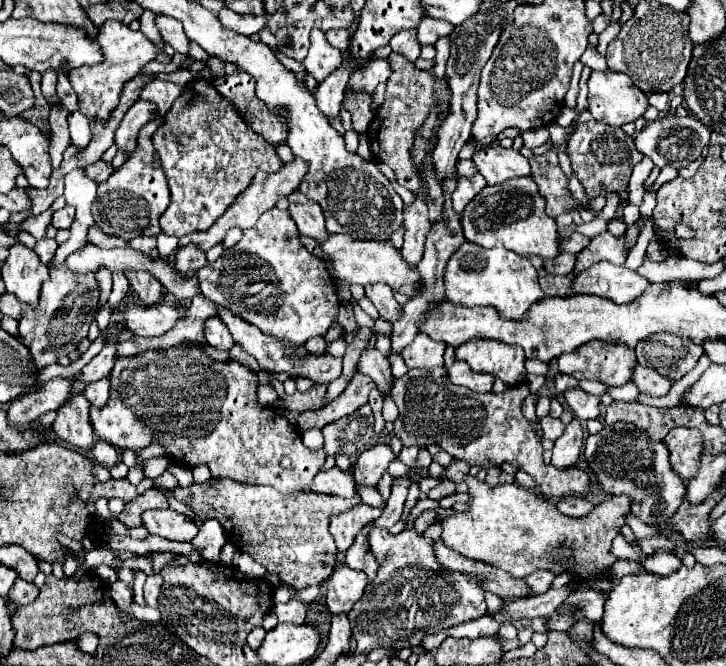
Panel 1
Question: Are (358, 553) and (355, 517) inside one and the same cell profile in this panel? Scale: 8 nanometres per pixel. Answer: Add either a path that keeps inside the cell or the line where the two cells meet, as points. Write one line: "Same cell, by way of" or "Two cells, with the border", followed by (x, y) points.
Two cells, with the border (343, 557), (348, 548), (354, 543), (360, 531), (369, 526)

